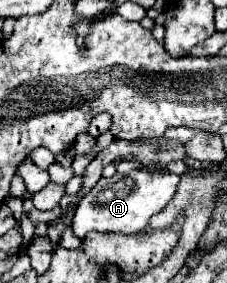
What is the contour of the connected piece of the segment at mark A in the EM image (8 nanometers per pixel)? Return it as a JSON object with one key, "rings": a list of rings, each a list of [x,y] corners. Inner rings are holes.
{"rings":[[[147,168],[129,170],[129,174],[115,174],[111,178],[101,178],[95,188],[79,202],[77,212],[73,216],[73,230],[83,240],[91,230],[97,232],[119,232],[119,234],[137,234],[141,232],[149,218],[161,212],[167,202],[173,198],[179,176],[167,170],[155,168],[149,172]]]}

